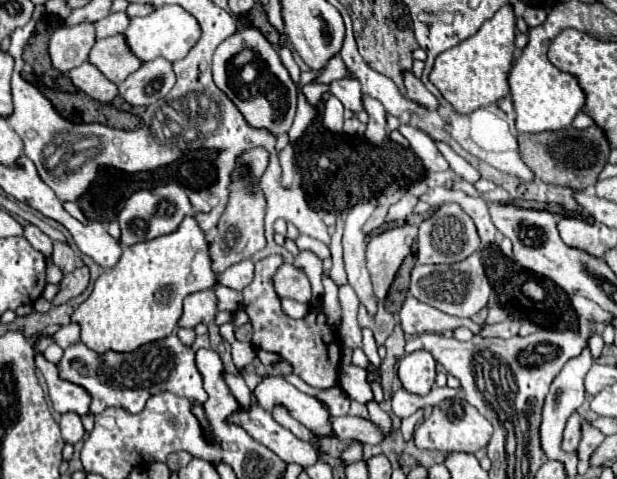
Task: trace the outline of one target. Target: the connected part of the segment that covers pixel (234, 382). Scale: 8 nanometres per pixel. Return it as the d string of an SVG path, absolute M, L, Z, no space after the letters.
M223 371L223 381L229 385L233 397L235 397L241 405L249 405L249 403L251 403L251 389L245 385L245 381L243 381L241 375L233 375L233 373Z

